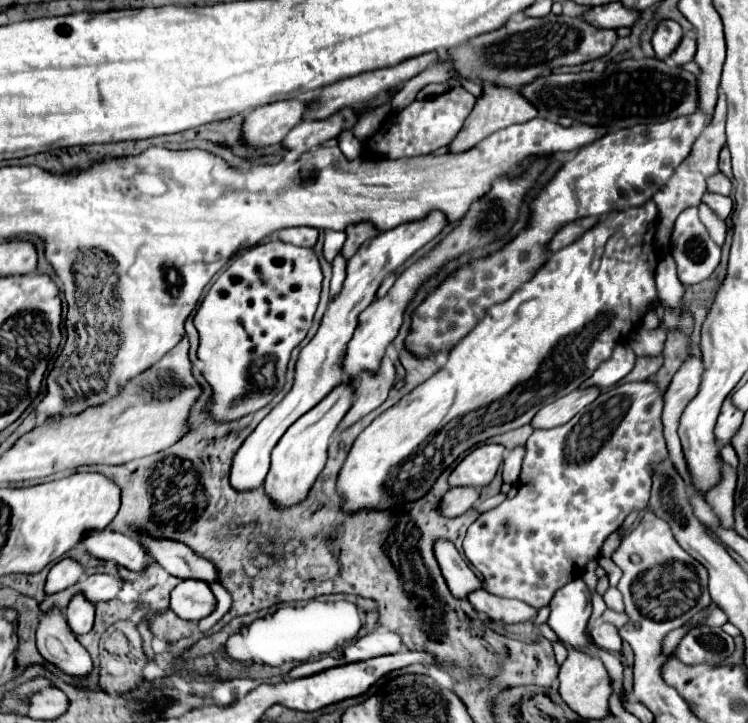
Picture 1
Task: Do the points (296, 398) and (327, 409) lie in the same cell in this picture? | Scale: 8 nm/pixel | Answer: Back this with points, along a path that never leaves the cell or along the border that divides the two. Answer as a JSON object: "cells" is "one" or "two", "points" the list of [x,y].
{"cells":"two","points":[[292,426],[292,424],[296,423],[296,420],[299,420],[306,412],[312,411],[312,408],[315,408],[334,388],[340,385]]}

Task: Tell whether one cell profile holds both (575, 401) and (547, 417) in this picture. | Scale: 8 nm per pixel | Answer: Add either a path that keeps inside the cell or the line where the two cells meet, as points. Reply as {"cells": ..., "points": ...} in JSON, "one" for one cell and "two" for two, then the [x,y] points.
{"cells":"one","points":[[561,412]]}

